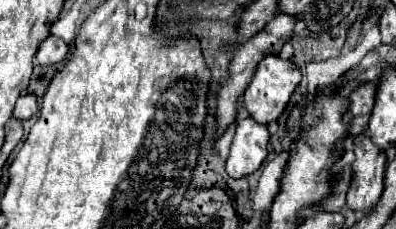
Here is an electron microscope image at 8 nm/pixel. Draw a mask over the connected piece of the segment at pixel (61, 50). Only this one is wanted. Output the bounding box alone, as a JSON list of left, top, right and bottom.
[37,35,69,65]

